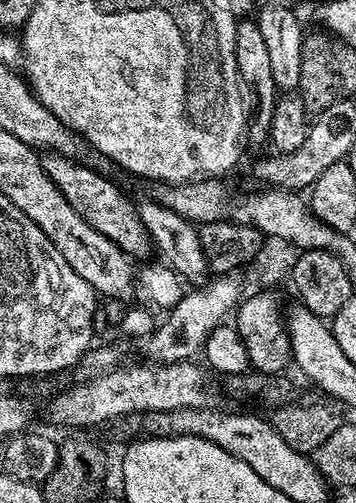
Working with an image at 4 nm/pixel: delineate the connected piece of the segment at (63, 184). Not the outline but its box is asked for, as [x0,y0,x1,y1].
[41,153,154,261]

